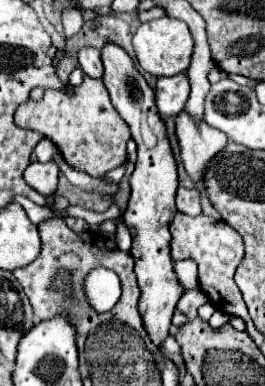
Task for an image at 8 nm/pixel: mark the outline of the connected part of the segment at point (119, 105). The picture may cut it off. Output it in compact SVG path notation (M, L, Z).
M105 45L101 49L101 59L105 67L103 83L111 95L113 107L125 119L125 123L131 129L131 137L137 143L137 163L129 179L131 199L123 213L123 221L129 225L133 235L131 255L135 257L135 275L141 287L139 313L143 319L143 327L147 329L151 341L157 347L161 347L163 341L169 337L175 305L181 293L185 291L173 273L173 261L169 255L169 241L171 241L169 223L171 223L171 217L175 217L177 213L177 207L175 207L177 165L169 145L165 121L157 113L155 91L139 75L131 57L117 45Z

